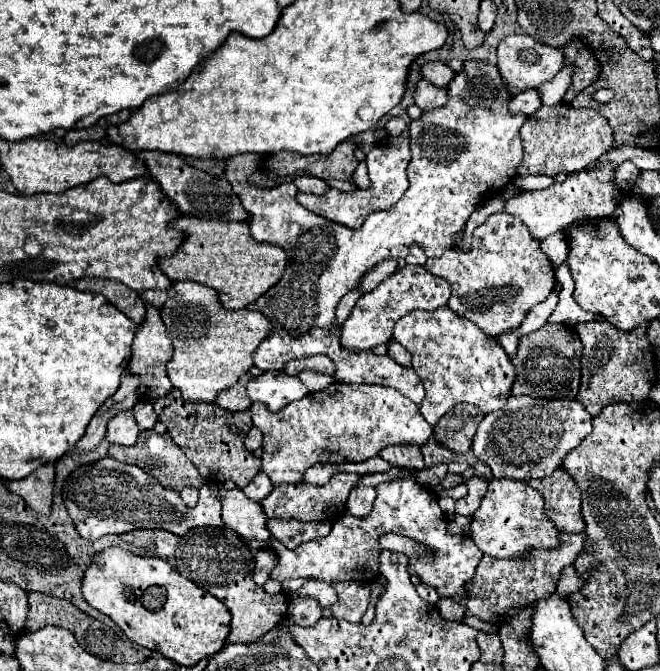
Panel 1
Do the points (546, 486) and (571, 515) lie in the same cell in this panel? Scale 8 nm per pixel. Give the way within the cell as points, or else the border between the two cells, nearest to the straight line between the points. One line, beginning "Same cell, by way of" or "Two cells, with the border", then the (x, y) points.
Same cell, by way of (552, 502), (568, 514)

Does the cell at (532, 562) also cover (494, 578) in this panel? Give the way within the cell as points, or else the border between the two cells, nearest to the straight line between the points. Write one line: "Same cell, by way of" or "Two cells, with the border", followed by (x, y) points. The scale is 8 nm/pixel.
Same cell, by way of (496, 569)

